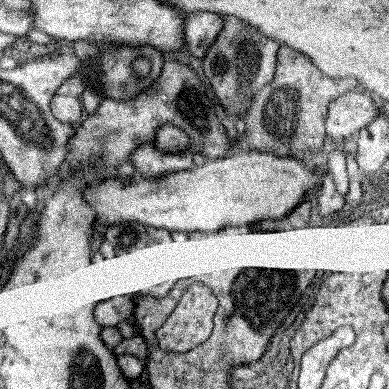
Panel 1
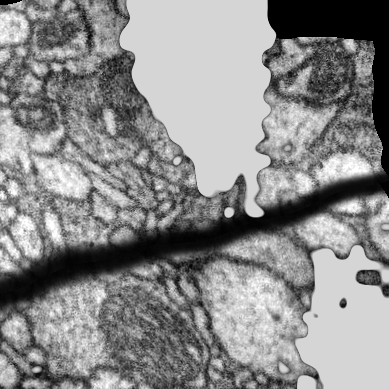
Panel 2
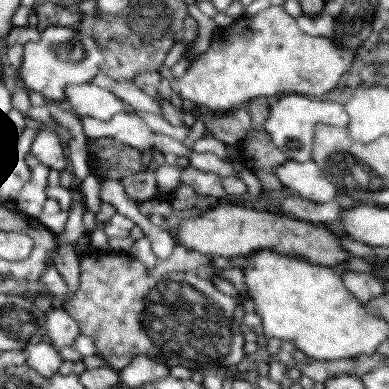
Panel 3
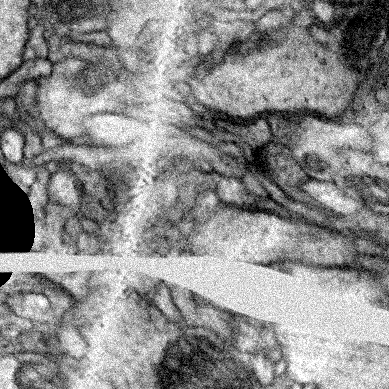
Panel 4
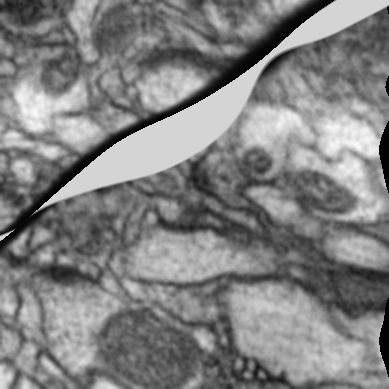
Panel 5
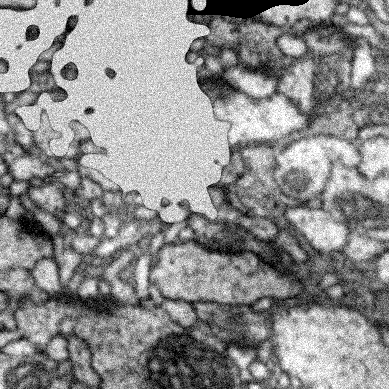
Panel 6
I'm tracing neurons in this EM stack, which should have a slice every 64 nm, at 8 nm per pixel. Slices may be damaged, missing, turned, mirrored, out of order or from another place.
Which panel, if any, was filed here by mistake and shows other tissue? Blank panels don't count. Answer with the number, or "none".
1

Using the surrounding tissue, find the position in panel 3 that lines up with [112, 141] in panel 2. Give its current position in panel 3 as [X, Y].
[135, 62]

